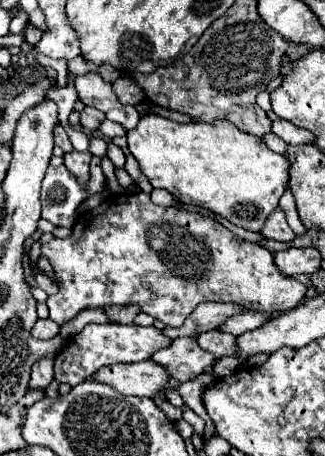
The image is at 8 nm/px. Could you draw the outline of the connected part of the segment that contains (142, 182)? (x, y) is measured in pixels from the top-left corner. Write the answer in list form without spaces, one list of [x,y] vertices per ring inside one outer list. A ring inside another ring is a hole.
[[[131,154],[126,157],[124,169],[132,177],[135,183],[139,185],[142,191],[147,194],[151,193],[153,187],[148,179],[142,174],[136,159]]]

